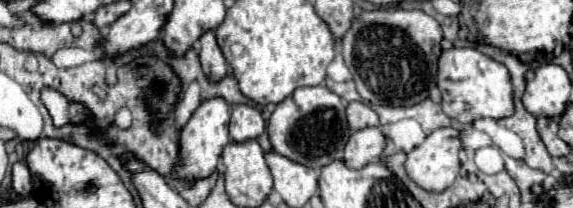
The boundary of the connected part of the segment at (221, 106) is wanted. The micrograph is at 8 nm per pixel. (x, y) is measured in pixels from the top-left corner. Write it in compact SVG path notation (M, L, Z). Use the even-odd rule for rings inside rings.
M223 97L205 99L195 109L195 113L191 115L191 119L187 121L187 125L181 131L181 165L177 167L179 177L201 179L201 177L209 177L217 169L221 147L225 147L225 143L231 141L229 117L231 117L229 103Z

